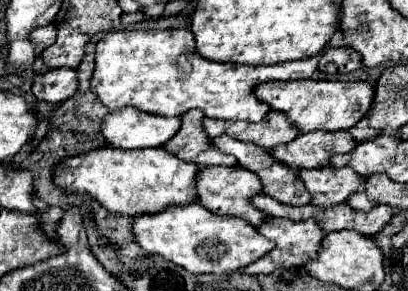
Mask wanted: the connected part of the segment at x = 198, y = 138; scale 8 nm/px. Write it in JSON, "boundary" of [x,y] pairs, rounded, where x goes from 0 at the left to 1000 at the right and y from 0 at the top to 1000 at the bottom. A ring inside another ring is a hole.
{"boundary":[[[463,378],[444,412],[449,433],[429,474],[400,502],[409,522],[429,529],[444,550],[488,564],[488,570],[581,570],[581,543],[561,536],[522,502],[512,467],[498,447],[498,405],[502,392],[493,378]]]}

